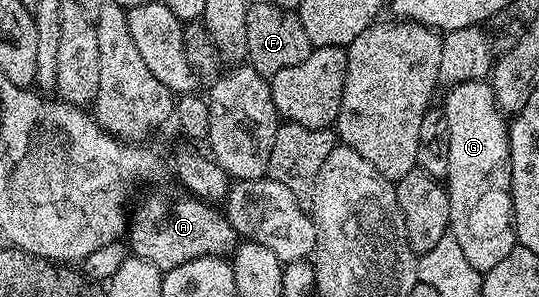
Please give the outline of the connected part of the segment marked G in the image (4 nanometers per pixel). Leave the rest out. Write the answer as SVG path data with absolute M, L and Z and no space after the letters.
M488 80L460 81L448 90L443 104L447 123L447 188L449 191L449 233L459 243L467 263L483 275L495 263L507 259L517 245L517 230L513 224L513 196L511 195L511 163L509 162L509 125L502 110L497 108L493 86Z

